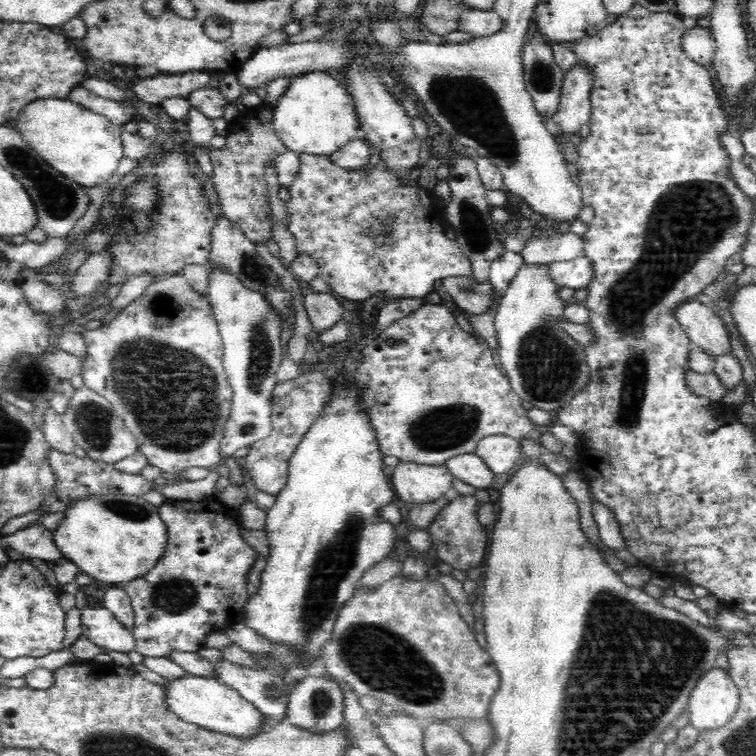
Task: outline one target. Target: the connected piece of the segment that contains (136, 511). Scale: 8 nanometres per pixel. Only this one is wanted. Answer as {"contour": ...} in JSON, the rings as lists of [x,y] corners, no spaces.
{"contour":[[[94,494],[70,504],[64,520],[52,530],[63,558],[108,586],[144,577],[167,552],[167,526],[159,508],[142,496]]]}

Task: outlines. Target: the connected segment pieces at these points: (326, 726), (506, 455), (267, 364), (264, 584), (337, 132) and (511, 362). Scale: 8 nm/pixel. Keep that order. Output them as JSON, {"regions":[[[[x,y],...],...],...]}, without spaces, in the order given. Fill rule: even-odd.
{"regions":[[[[312,675],[305,677],[302,682],[298,681],[289,694],[287,719],[296,726],[320,733],[340,726],[344,722],[344,692],[340,683],[333,677]]],[[[504,435],[485,436],[478,442],[475,453],[494,474],[508,474],[523,459],[519,441]]],[[[211,267],[209,270],[209,281],[207,294],[210,306],[213,310],[214,318],[218,323],[218,329],[222,336],[224,344],[223,366],[228,377],[230,387],[232,387],[232,408],[223,428],[223,437],[220,445],[220,453],[224,458],[240,450],[248,448],[256,441],[262,441],[272,434],[272,408],[273,408],[273,391],[277,383],[276,373],[283,360],[281,347],[281,331],[283,328],[282,317],[278,311],[270,307],[270,303],[264,299],[260,291],[246,288],[242,281],[222,267]]],[[[350,380],[334,382],[332,386],[334,386],[332,388],[332,400],[330,400],[327,407],[323,408],[319,417],[313,420],[309,429],[303,434],[297,447],[293,450],[292,458],[288,460],[288,480],[276,495],[275,503],[266,511],[264,532],[269,542],[270,554],[268,554],[266,566],[261,574],[260,587],[257,593],[249,596],[247,606],[241,617],[241,620],[250,628],[256,630],[258,634],[270,639],[273,643],[284,643],[290,649],[294,649],[298,653],[298,662],[292,668],[308,668],[316,658],[321,657],[323,646],[332,638],[338,614],[343,610],[345,604],[349,602],[348,600],[354,596],[356,586],[363,574],[368,569],[372,569],[372,566],[375,566],[378,562],[390,559],[390,556],[394,554],[394,548],[396,548],[396,540],[392,540],[394,532],[396,532],[394,525],[378,516],[378,510],[382,506],[386,506],[386,504],[392,504],[396,496],[394,496],[394,489],[390,486],[388,478],[384,476],[385,464],[382,464],[382,458],[385,458],[385,456],[380,452],[376,430],[372,427],[371,418],[368,417],[367,410],[364,410],[364,407],[361,406],[360,387],[358,383],[350,382]]],[[[320,70],[291,77],[288,88],[273,107],[273,130],[292,152],[316,157],[335,153],[347,142],[361,137],[351,96],[335,78]]],[[[544,263],[523,264],[509,282],[501,296],[498,308],[494,310],[494,327],[498,339],[498,356],[510,386],[521,401],[530,402],[534,408],[556,411],[568,406],[577,394],[588,385],[590,373],[585,350],[567,334],[560,320],[565,320],[564,309],[569,302],[560,299],[558,288],[561,286],[550,277],[548,266]]]]}

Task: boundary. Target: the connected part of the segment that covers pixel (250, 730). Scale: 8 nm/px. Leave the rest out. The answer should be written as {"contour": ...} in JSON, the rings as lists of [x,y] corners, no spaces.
{"contour":[[[187,673],[176,680],[167,679],[164,691],[167,694],[168,709],[181,719],[191,722],[216,733],[229,734],[236,738],[255,737],[263,730],[264,722],[269,720],[231,686],[222,683],[216,677],[204,677]]]}

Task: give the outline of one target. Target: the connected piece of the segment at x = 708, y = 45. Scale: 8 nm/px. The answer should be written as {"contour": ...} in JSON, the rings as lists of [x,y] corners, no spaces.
{"contour":[[[696,25],[686,29],[681,40],[681,48],[684,49],[688,58],[694,59],[700,65],[710,66],[713,64],[716,41],[709,28]]]}

